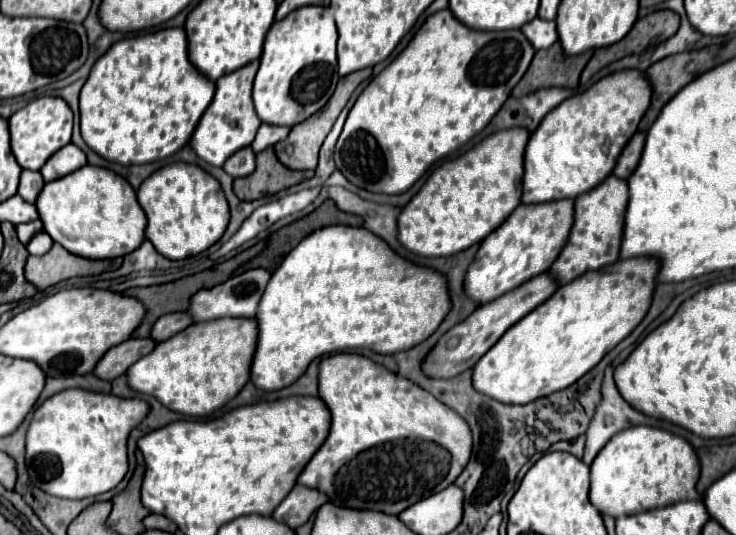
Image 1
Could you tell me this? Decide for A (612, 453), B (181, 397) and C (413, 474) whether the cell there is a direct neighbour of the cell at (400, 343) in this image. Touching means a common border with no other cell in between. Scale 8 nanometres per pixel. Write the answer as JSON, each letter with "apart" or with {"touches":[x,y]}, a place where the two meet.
{"A":"apart","B":{"touches":[255,349]},"C":{"touches":[340,352]}}

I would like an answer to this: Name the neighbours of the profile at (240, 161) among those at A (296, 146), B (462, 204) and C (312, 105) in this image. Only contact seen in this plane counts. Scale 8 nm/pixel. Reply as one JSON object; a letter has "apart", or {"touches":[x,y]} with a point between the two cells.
{"A":"apart","B":"apart","C":"apart"}

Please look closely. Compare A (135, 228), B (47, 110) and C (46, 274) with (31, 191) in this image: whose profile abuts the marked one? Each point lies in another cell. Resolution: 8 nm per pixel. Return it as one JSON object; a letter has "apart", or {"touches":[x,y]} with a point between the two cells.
{"A":{"touches":[39,193]},"B":{"touches":[30,170]},"C":"apart"}

